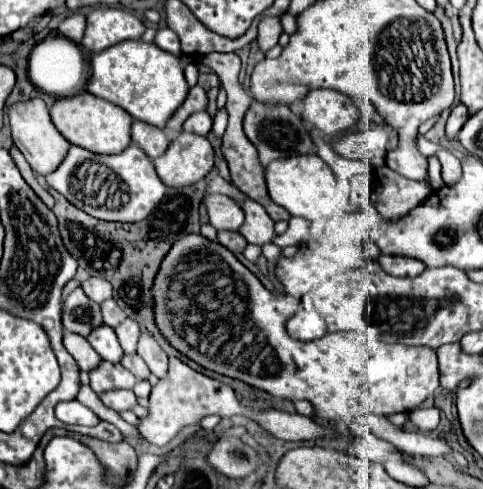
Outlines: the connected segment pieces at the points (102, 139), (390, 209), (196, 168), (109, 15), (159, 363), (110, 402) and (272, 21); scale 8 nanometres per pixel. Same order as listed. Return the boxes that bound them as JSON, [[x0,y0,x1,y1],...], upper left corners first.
[[50,92,132,154],[370,166,432,220],[154,132,214,188],[82,8,146,52],[138,332,168,378],[100,390,138,412],[258,18,282,54]]

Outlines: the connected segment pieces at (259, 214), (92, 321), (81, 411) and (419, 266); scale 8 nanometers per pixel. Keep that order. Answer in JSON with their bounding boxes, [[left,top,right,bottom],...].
[[240,200,276,244],[62,288,102,336],[56,400,100,426],[378,254,426,276]]

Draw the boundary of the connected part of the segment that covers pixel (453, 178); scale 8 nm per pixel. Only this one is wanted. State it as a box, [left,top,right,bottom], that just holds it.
[436,150,462,186]

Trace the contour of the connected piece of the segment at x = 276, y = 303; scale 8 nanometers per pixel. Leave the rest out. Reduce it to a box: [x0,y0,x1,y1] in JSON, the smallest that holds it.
[152,234,440,420]

